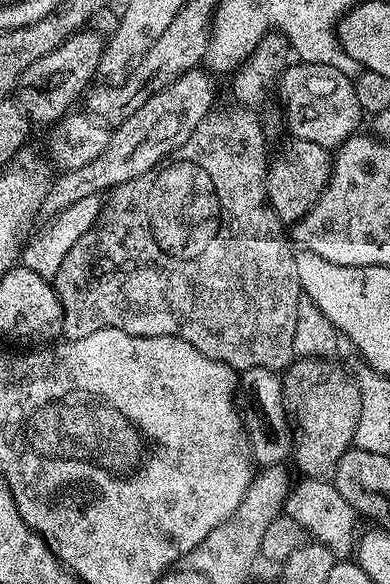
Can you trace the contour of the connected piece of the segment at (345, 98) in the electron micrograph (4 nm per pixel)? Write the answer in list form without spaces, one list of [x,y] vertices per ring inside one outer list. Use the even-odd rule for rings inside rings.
[[[293,62],[281,73],[279,83],[281,83],[281,96],[285,99],[285,124],[289,127],[288,135],[292,139],[315,142],[315,146],[336,150],[360,129],[357,127],[361,124],[363,113],[359,106],[359,98],[355,98],[353,80],[347,74],[335,70],[335,66]]]

